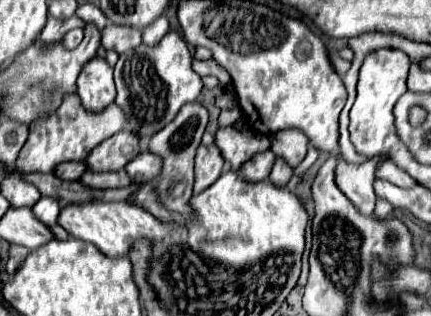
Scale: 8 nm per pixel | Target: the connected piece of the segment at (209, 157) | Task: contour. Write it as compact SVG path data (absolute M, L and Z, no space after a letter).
M199 146L195 156L195 186L193 192L199 194L205 188L209 188L223 172L225 160L221 158L221 152L217 146Z

